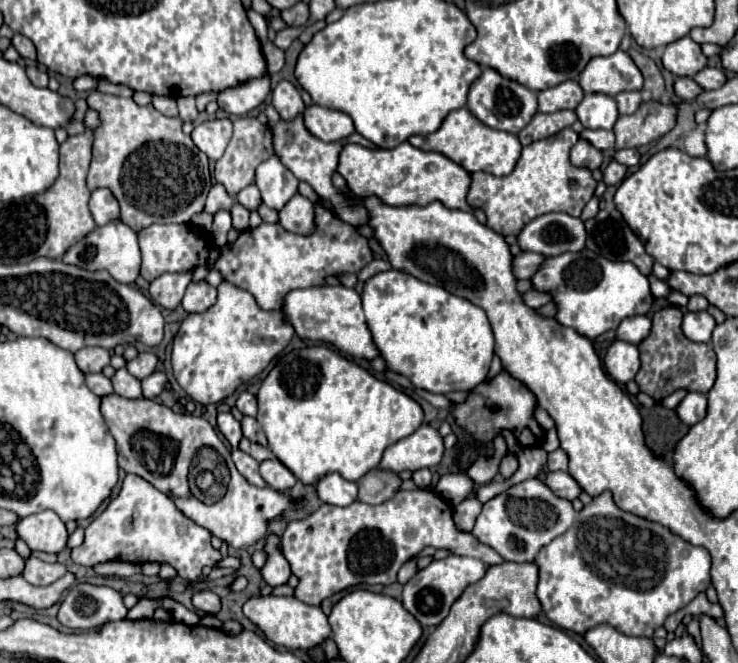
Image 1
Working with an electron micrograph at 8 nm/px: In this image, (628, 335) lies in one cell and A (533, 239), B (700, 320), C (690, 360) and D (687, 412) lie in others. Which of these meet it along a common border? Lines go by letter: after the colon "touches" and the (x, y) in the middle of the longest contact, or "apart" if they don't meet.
A: apart
B: apart
C: touches (649, 334)
D: apart

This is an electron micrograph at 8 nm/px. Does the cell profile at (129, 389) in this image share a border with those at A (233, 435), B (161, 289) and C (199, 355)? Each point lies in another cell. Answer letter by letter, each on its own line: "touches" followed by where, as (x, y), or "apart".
A: apart
B: apart
C: apart

